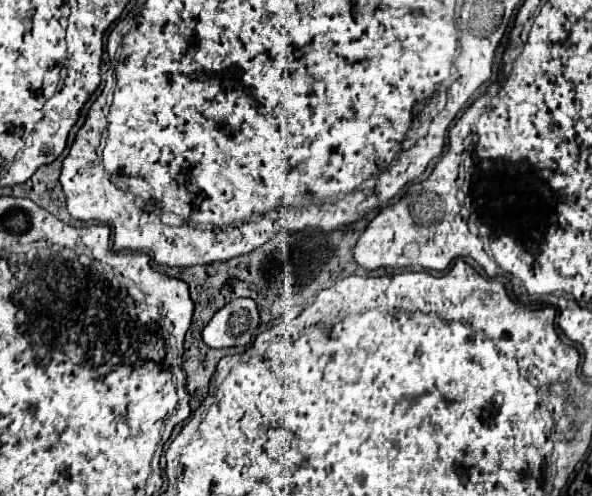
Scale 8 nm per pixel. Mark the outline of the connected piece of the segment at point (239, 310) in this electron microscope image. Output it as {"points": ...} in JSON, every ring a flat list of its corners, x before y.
{"points":[[249,297,227,303,203,329,205,345,213,349,245,347,253,341,259,327,259,307]]}

